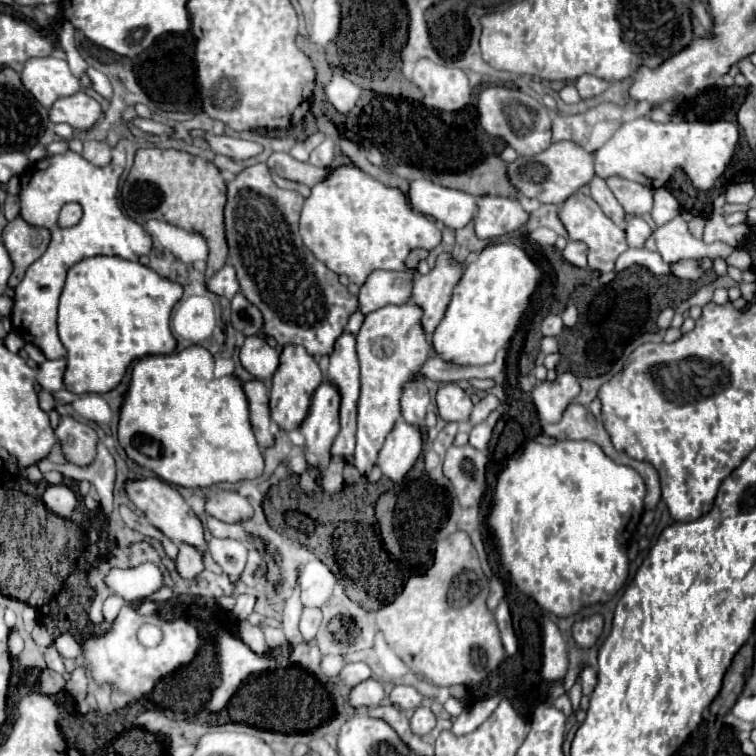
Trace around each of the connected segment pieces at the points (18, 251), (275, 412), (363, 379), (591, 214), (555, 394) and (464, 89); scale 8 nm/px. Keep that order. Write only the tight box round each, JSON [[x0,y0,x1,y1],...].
[[2,217,46,287],[270,345,324,431],[356,303,430,477],[560,193,628,273],[532,373,580,423],[414,59,472,111]]

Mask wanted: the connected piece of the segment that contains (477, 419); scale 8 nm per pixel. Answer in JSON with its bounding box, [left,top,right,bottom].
[468,395,500,425]

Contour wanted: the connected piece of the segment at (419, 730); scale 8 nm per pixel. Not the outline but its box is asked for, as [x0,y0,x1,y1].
[410,707,436,735]

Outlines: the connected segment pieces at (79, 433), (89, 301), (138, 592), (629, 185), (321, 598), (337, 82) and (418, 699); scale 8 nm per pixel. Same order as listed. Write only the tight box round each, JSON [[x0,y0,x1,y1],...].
[[56,415,98,465],[58,257,180,395],[104,563,164,601],[606,177,654,215],[300,559,336,607],[326,73,360,113],[388,685,422,711]]

